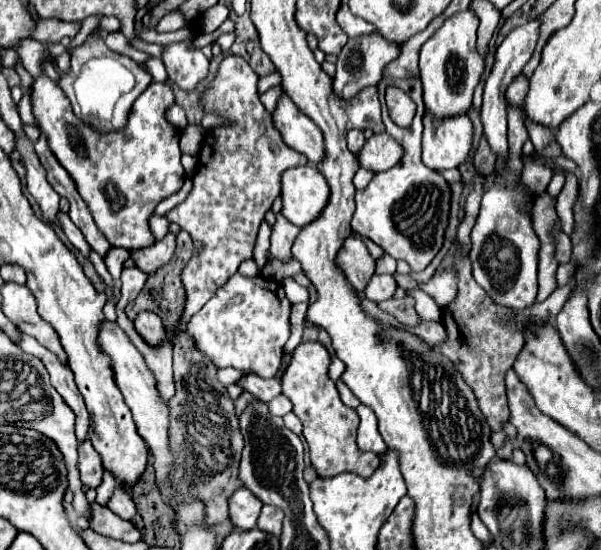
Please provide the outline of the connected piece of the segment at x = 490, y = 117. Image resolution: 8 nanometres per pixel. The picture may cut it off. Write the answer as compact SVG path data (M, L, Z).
M537 19L513 29L503 43L497 47L495 51L495 61L491 67L491 73L485 81L485 89L483 89L483 107L481 107L481 121L483 121L483 129L485 129L485 137L491 145L491 149L499 155L499 157L507 157L509 155L509 147L507 147L507 101L505 101L505 89L509 87L509 83L521 73L521 69L525 67L525 63L531 59L537 39L539 39L539 27L541 23Z

